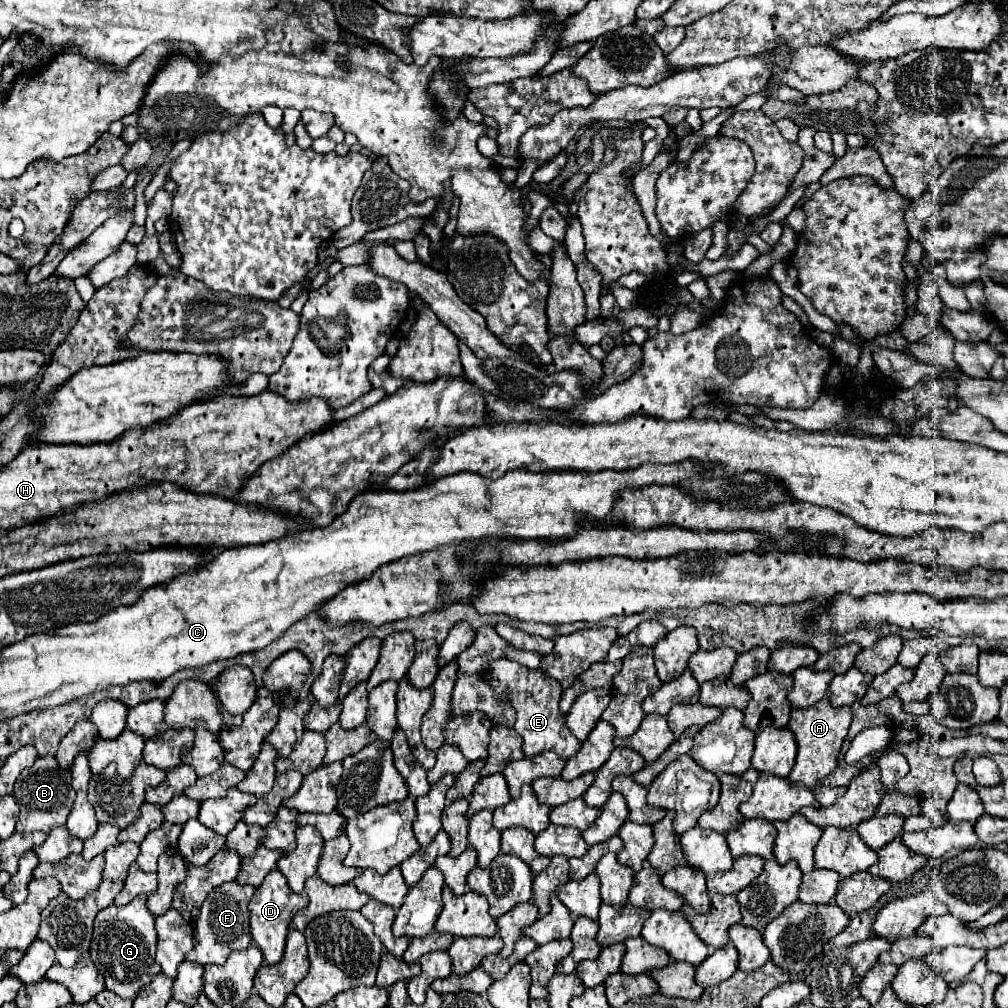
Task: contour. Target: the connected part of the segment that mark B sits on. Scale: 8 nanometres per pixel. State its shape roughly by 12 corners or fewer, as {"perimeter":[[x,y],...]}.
{"perimeter":[[52,756],[14,784],[16,832],[62,826],[76,792]]}

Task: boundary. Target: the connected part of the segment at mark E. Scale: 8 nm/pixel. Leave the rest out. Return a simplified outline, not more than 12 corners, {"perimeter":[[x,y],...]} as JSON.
{"perimeter":[[494,660],[508,690],[522,752],[568,760],[580,742],[558,710],[562,686],[542,670]]}

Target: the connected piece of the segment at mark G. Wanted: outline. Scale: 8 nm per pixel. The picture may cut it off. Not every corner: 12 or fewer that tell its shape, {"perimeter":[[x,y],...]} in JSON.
{"perimeter":[[146,896],[94,920],[90,958],[106,988],[134,1000],[152,976]]}

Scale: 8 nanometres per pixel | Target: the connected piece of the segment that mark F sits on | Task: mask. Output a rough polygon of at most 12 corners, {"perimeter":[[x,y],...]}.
{"perimeter":[[222,884],[194,922],[188,962],[250,946],[252,886]]}

